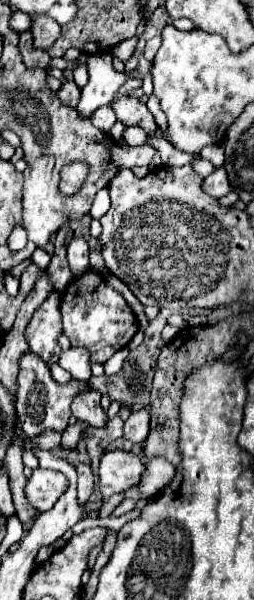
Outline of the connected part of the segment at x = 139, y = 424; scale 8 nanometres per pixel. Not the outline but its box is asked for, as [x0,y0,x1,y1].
[123,408,149,444]

